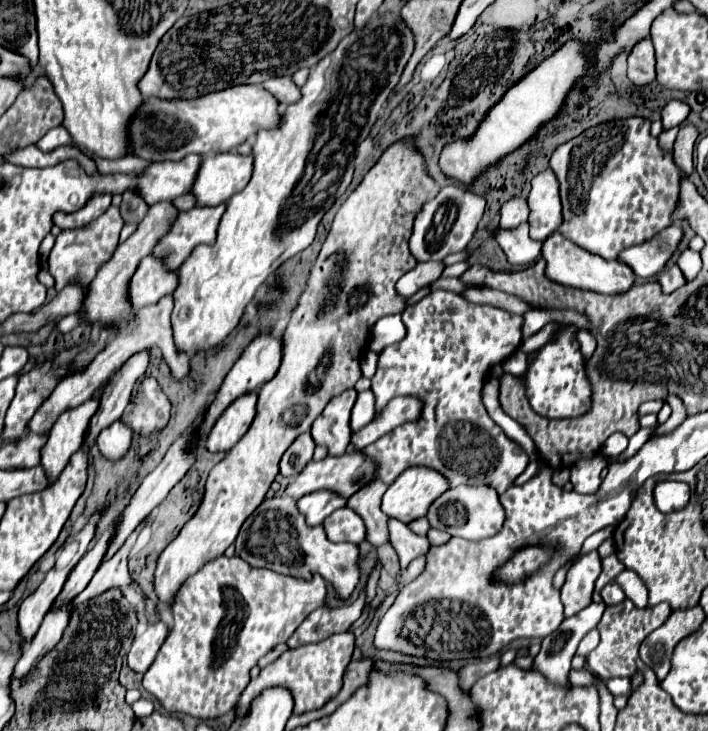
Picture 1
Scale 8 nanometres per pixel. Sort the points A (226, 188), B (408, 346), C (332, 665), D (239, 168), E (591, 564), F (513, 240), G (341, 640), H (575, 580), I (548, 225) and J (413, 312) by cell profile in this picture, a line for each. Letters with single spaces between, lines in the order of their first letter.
A D
B J
C G
E H
F
I

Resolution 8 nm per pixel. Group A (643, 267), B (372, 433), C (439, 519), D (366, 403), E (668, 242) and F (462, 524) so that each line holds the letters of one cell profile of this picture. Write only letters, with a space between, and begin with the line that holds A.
A E
B
C F
D

